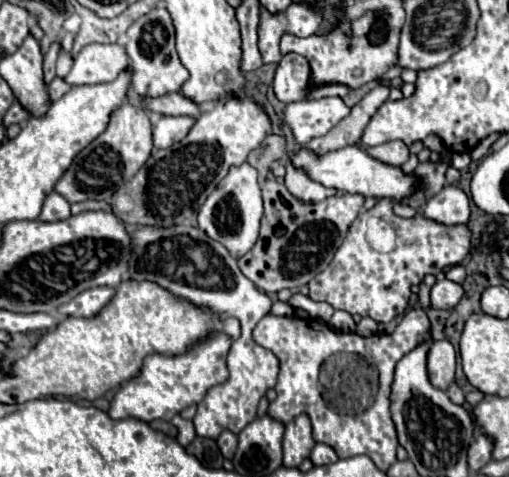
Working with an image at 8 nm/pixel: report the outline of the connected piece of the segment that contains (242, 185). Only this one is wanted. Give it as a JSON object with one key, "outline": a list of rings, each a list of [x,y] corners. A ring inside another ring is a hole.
{"outline":[[[242,164],[232,166],[222,184],[218,184],[218,188],[208,196],[206,204],[198,212],[198,226],[212,240],[224,244],[234,258],[238,258],[254,246],[260,230],[260,218],[262,218],[262,198],[260,198],[260,186],[256,182],[256,170],[250,164]]]}

